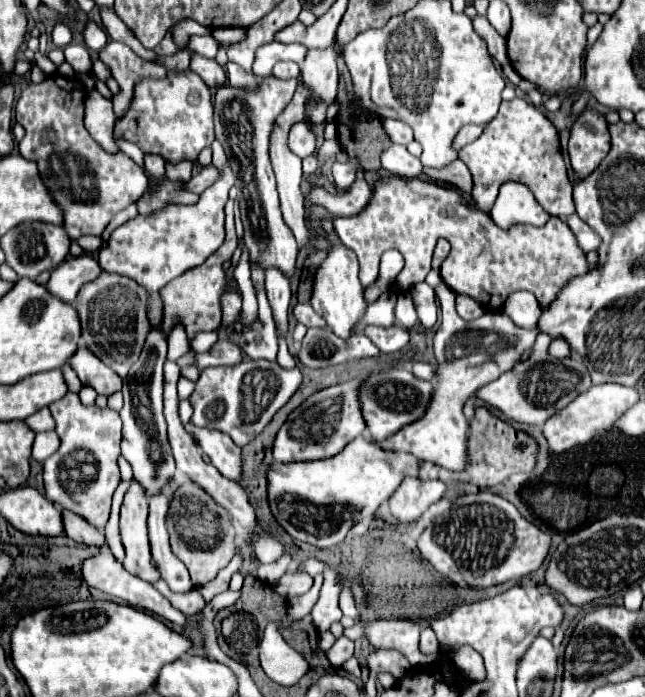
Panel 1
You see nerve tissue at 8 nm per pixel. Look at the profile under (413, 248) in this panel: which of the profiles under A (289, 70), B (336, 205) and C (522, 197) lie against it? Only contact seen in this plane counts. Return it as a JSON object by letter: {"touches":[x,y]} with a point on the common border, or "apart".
{"A":"apart","B":{"touches":[359,211]},"C":{"touches":[516,224]}}

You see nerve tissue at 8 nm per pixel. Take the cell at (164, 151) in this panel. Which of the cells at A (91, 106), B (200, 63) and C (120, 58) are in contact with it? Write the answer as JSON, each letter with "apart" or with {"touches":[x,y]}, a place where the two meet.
{"A":{"touches":[113,127]},"B":{"touches":[201,79]},"C":{"touches":[135,83]}}

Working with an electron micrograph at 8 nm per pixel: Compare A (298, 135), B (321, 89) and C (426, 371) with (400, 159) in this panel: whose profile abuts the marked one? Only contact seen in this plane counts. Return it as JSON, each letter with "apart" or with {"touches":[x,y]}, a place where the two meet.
{"A":"apart","B":"apart","C":"apart"}

